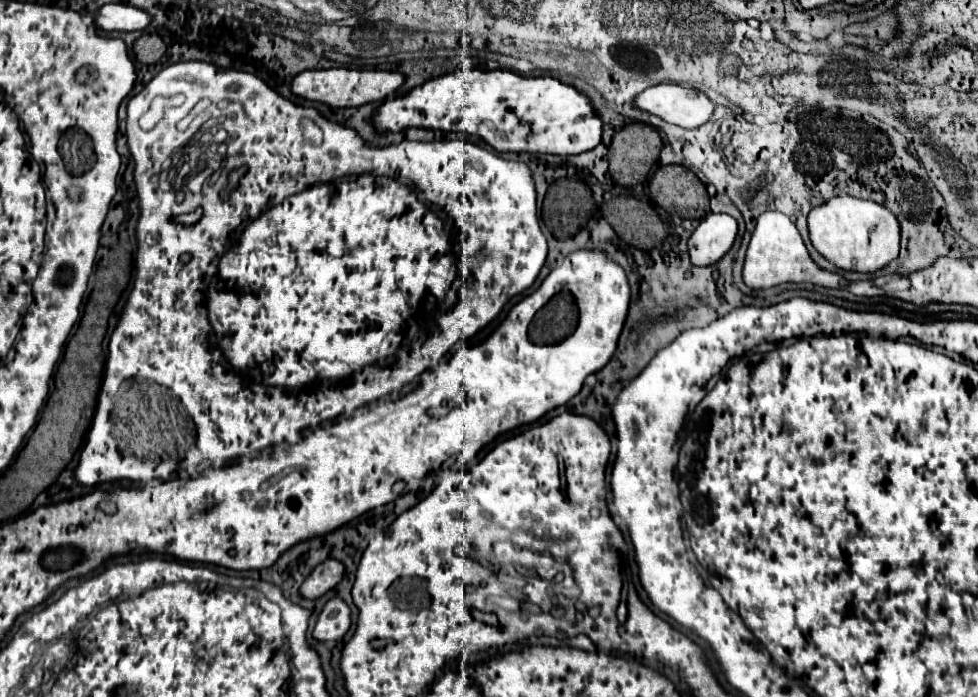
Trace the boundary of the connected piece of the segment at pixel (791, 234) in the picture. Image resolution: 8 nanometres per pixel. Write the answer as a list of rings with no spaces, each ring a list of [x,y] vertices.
[[[767,209],[761,213],[757,219],[747,257],[745,257],[745,267],[743,267],[743,281],[751,289],[769,289],[773,285],[781,283],[813,283],[813,285],[823,285],[823,287],[837,287],[837,273],[821,269],[809,255],[801,233],[797,231],[795,223],[781,211]]]

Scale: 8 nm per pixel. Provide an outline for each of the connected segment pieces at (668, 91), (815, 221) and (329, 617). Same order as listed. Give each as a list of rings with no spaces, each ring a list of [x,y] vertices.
[[[665,83],[645,89],[635,99],[635,105],[683,129],[705,125],[715,111],[715,103],[703,91]]]
[[[837,195],[809,213],[809,239],[813,247],[841,269],[873,273],[899,255],[901,225],[885,205],[853,195]]]
[[[335,597],[323,607],[315,623],[313,637],[317,641],[337,641],[343,639],[349,627],[351,627],[351,611],[343,599]]]

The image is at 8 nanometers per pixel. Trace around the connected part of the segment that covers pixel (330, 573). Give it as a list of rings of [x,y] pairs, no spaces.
[[[329,559],[321,563],[317,569],[313,569],[313,573],[301,585],[301,595],[307,599],[317,599],[325,595],[329,589],[333,589],[341,581],[343,573],[345,573],[345,565],[341,561]]]

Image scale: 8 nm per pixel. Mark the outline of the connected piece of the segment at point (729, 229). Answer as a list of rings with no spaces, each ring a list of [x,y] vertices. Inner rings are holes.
[[[709,213],[689,239],[689,255],[693,265],[717,263],[737,237],[737,221],[727,213]]]

